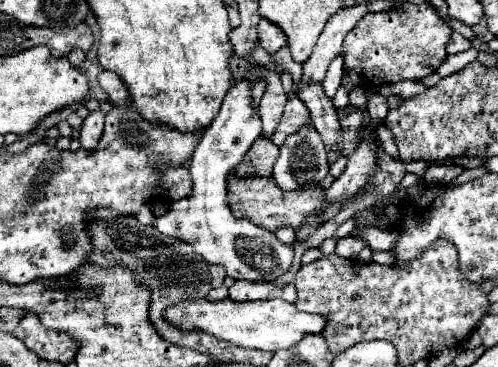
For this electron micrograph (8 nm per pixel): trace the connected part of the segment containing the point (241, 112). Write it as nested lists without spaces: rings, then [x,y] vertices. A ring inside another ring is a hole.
[[[242,78],[236,80],[236,84],[228,90],[218,116],[202,134],[202,142],[196,146],[190,160],[188,168],[194,180],[192,194],[172,202],[170,210],[164,216],[156,218],[154,228],[160,230],[164,236],[192,244],[192,248],[208,264],[222,264],[226,268],[226,274],[234,280],[276,280],[292,264],[292,246],[278,242],[272,232],[248,224],[248,220],[238,220],[226,200],[228,174],[242,160],[244,152],[252,146],[252,140],[262,134],[262,122],[260,114],[254,108],[252,88],[252,82]]]

